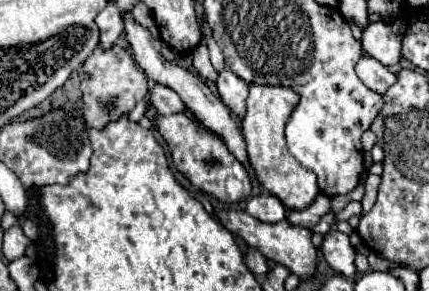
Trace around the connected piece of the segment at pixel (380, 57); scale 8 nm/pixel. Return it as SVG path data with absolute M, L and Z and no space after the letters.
M369 23L361 33L361 45L367 55L383 65L395 65L401 59L401 37L405 27L387 27L385 23Z

